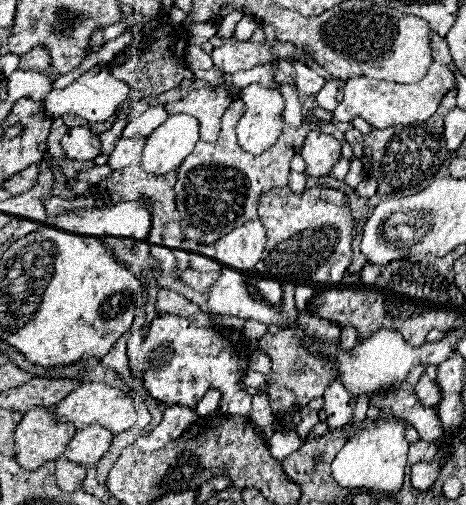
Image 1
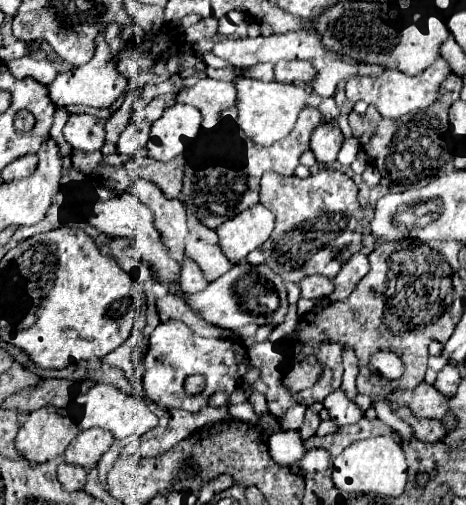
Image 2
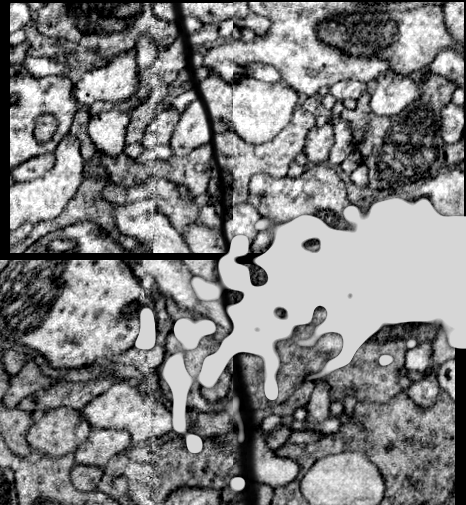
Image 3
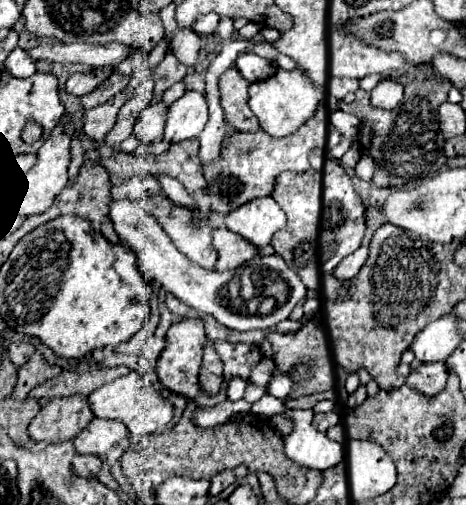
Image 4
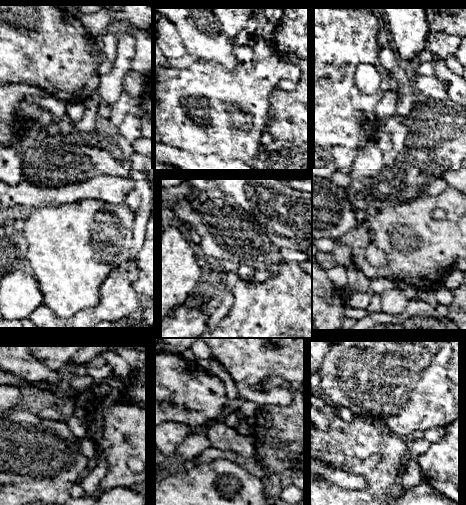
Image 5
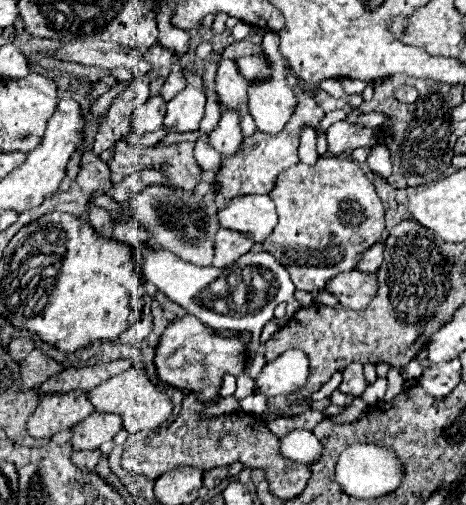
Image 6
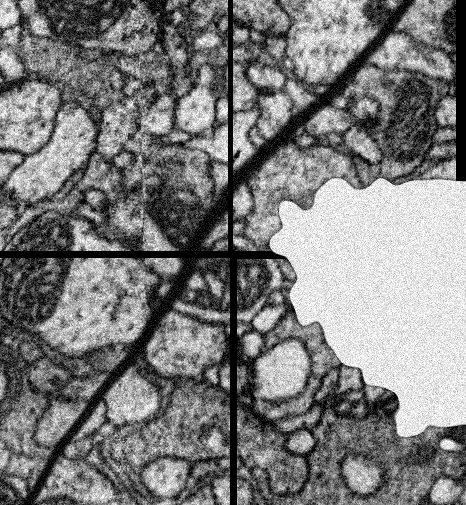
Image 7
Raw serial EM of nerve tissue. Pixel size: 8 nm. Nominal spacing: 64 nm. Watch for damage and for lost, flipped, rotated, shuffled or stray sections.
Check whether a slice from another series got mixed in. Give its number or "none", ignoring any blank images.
5

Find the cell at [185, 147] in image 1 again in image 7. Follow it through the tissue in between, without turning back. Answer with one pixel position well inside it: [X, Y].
[196, 110]

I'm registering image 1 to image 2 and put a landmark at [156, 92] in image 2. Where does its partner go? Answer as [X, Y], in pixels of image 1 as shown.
[155, 99]

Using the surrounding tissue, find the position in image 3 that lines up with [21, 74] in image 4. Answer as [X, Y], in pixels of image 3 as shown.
[37, 75]

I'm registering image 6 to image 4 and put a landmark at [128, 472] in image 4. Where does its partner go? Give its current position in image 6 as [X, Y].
[122, 472]

